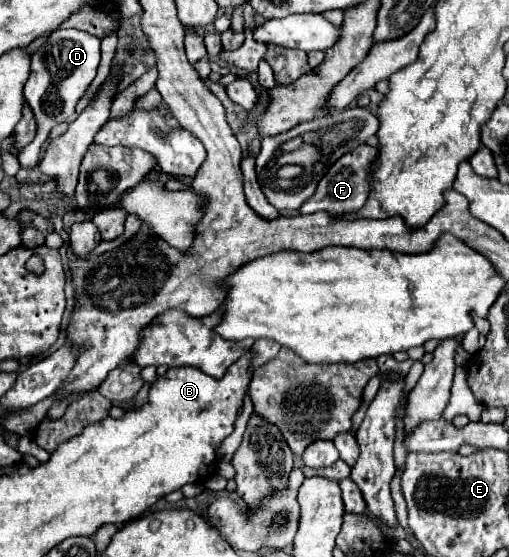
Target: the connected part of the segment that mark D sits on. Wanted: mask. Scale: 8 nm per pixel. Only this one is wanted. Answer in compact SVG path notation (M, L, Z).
M58 29L48 37L48 41L38 51L34 51L32 73L24 85L24 99L36 117L38 135L30 145L26 145L18 153L20 167L34 169L38 165L40 147L48 139L50 129L74 115L78 99L86 93L88 85L96 77L98 63L100 63L100 39L88 31L78 29Z

